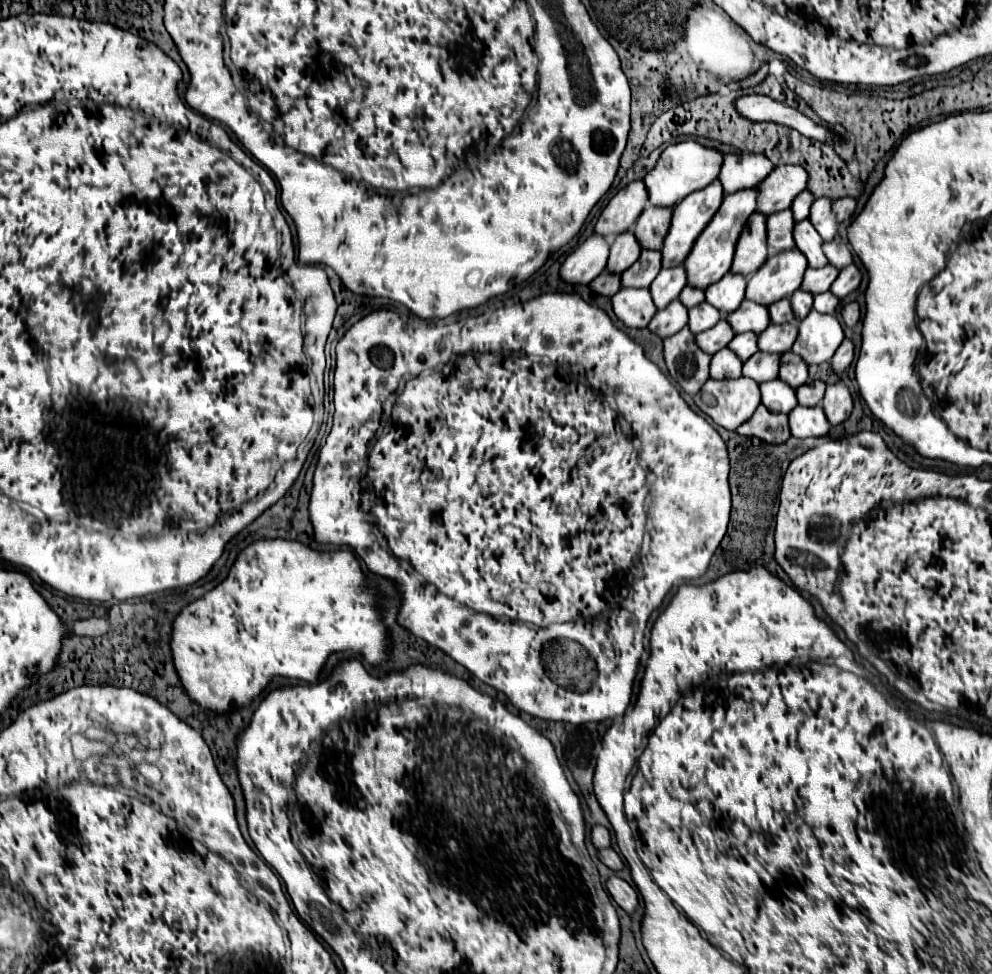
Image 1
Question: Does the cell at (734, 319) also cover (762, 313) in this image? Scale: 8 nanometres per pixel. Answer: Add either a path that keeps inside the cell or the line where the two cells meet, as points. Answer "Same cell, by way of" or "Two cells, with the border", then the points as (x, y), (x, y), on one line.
Same cell, by way of (748, 314)

